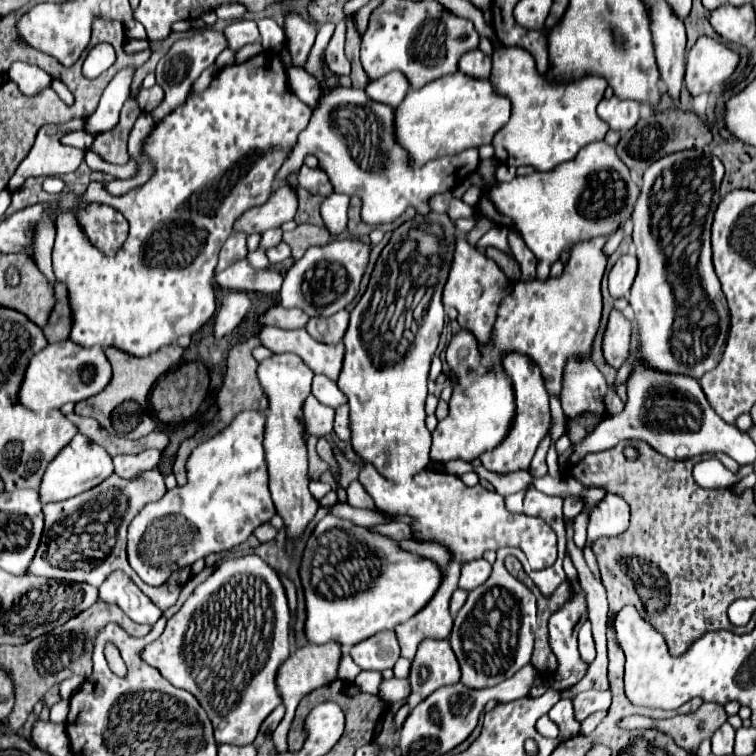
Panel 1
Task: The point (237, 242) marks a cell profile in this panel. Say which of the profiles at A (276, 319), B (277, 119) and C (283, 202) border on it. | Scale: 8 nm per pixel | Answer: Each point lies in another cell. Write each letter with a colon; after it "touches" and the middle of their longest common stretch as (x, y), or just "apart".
A: apart
B: touches (219, 251)
C: touches (242, 231)

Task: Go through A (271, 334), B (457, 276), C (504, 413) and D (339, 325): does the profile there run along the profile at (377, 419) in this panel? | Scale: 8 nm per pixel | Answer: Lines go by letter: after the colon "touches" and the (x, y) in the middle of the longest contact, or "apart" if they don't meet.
A: touches (342, 361)
B: touches (448, 273)
C: touches (430, 447)
D: touches (347, 327)

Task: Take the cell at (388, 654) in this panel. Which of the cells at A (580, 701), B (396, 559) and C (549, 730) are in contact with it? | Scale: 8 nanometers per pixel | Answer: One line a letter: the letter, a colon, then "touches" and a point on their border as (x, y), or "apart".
A: apart
B: touches (371, 636)
C: apart

